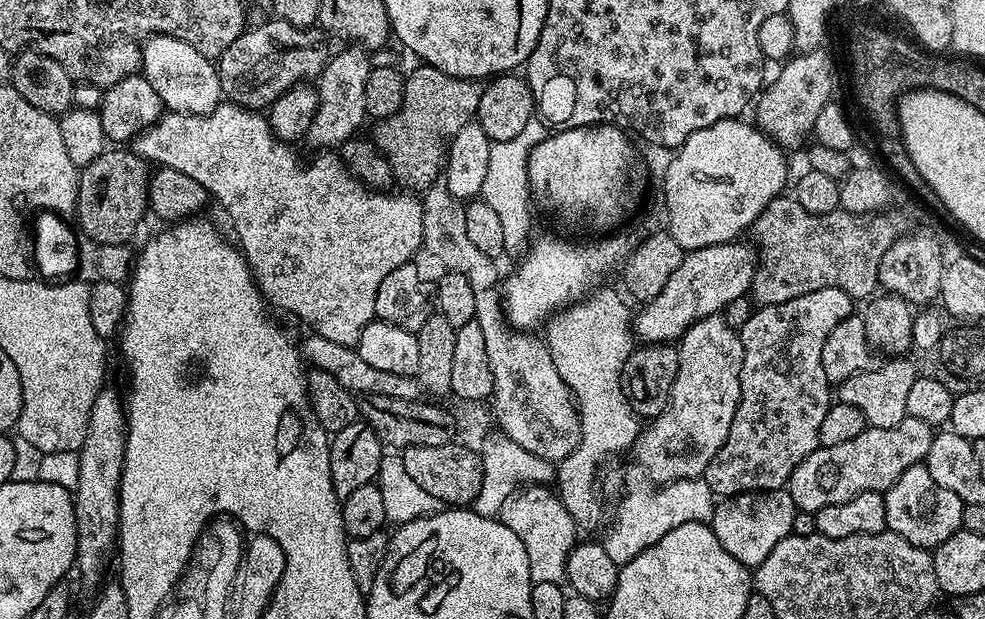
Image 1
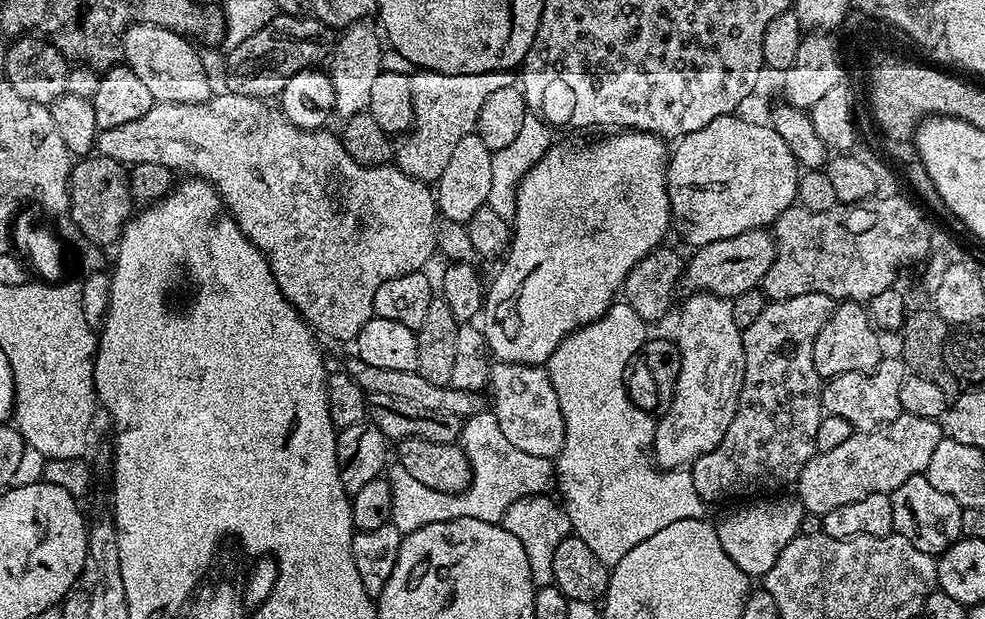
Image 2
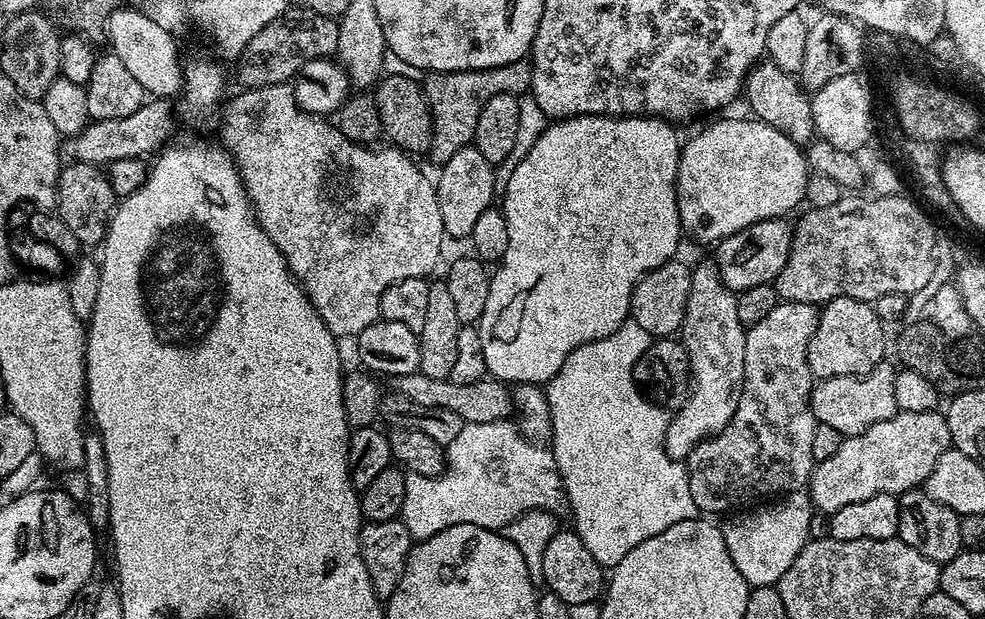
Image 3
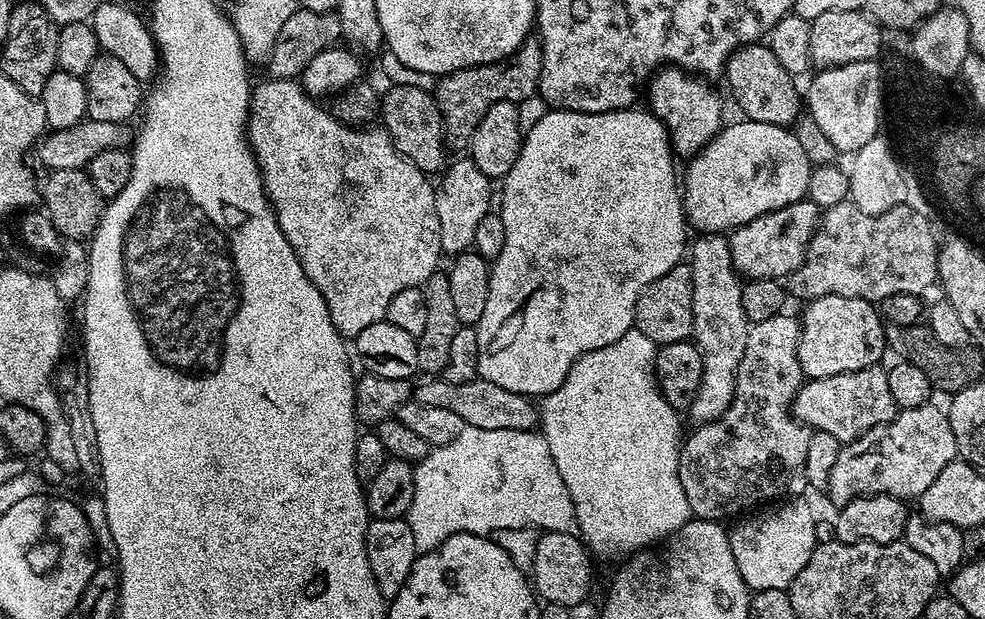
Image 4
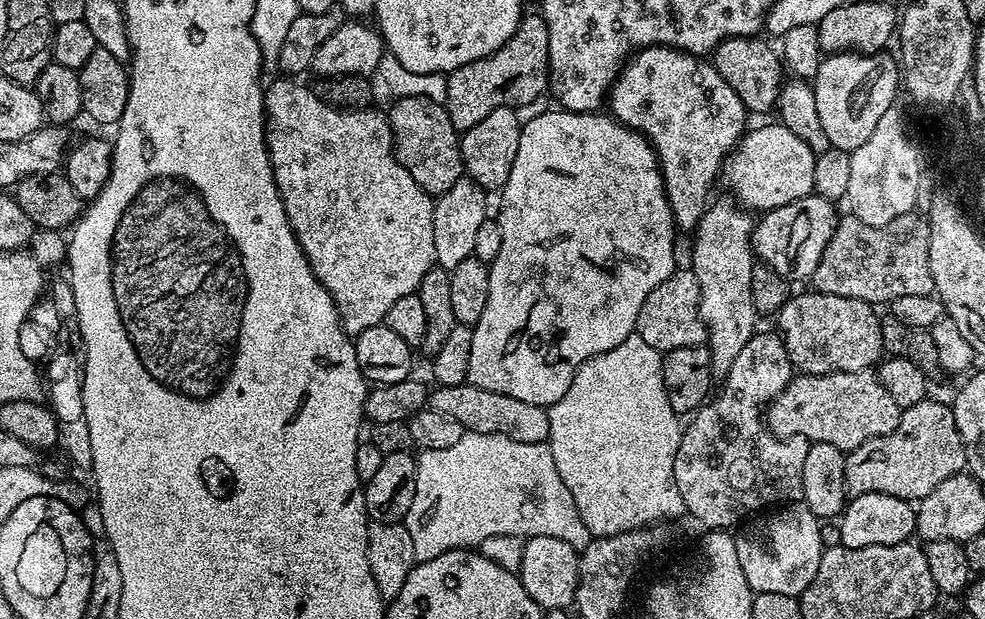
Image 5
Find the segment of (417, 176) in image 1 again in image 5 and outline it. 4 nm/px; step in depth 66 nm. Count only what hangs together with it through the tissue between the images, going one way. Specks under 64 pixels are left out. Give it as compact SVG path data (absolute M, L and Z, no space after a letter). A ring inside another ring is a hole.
M525 15L520 25L516 27L516 33L512 35L500 47L497 52L490 54L481 60L470 62L466 66L458 66L458 70L447 73L448 98L446 107L450 114L450 122L454 122L457 133L469 132L486 114L499 108L521 108L526 102L534 102L534 98L545 95L549 91L548 63L550 62L550 34L543 15Z

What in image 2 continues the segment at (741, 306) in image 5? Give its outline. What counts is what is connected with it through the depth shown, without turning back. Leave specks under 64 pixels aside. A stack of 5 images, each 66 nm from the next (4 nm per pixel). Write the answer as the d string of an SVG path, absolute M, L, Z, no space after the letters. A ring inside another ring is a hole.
M703 290L692 294L680 312L674 343L680 352L676 393L668 409L656 420L656 433L650 449L656 467L661 470L687 469L699 456L720 445L726 430L730 430L730 422L734 422L740 387L744 385L744 333L734 318L731 299Z

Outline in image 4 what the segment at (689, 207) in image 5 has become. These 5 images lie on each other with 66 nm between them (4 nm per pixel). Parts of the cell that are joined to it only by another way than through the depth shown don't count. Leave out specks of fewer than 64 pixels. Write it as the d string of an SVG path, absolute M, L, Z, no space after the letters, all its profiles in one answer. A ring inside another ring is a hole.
M665 66L651 77L647 85L647 107L668 127L668 138L677 157L695 156L725 127L724 100L708 84L711 83L707 79L686 72L683 68Z

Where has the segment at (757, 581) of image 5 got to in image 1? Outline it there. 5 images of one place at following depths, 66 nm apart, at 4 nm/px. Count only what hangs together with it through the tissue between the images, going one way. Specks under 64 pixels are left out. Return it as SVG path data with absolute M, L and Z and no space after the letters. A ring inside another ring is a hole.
M787 490L774 492L743 492L740 496L730 496L717 503L710 521L710 527L722 542L722 550L738 558L745 568L754 570L770 555L770 550L782 542L782 538L792 535L794 514L798 511L794 498Z

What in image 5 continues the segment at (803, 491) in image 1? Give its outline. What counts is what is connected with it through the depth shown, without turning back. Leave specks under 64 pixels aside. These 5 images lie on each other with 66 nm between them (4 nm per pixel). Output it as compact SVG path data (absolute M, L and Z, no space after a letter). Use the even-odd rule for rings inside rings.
M926 398L903 409L898 426L890 434L870 438L847 453L844 486L852 496L877 492L919 502L934 486L965 471L964 443L962 434L958 434L958 422L954 422L952 405L932 399Z

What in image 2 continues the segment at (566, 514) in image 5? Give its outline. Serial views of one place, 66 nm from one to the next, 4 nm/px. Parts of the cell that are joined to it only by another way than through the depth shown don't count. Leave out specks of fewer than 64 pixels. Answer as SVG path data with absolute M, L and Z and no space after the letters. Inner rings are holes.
M485 410L463 421L462 447L466 458L472 463L472 485L465 492L446 494L430 490L430 486L422 486L422 482L417 482L398 463L393 463L387 469L386 479L392 499L390 523L400 533L422 530L422 526L450 522L454 518L478 518L482 522L499 524L514 502L547 493L548 487L553 487L553 461L546 456L526 454L526 450L518 450L518 446L513 446L506 439L506 434L502 434L502 426L498 426L495 411Z

